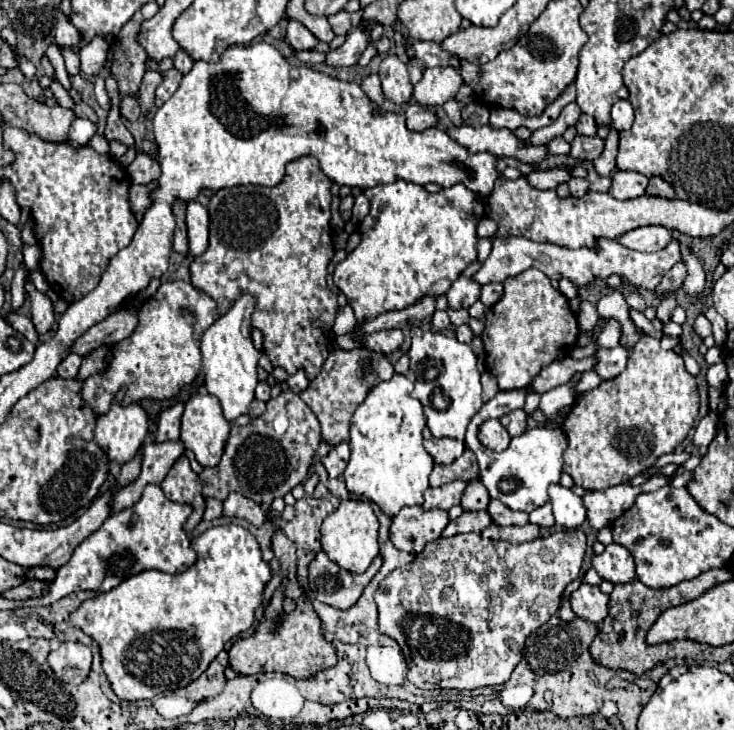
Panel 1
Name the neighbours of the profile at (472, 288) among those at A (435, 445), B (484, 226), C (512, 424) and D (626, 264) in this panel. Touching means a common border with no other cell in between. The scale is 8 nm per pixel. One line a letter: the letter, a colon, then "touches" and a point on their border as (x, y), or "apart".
A: apart
B: apart
C: apart
D: touches (476, 281)

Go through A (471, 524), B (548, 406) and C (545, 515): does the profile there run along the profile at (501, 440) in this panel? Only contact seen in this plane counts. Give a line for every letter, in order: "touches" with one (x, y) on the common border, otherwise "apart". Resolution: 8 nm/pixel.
A: apart
B: apart
C: apart

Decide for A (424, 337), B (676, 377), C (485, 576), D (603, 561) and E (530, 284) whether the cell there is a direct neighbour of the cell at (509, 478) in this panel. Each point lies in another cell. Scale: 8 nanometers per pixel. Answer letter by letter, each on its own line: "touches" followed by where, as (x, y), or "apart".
A: touches (470, 420)
B: touches (565, 449)
C: apart
D: apart
E: touches (511, 389)

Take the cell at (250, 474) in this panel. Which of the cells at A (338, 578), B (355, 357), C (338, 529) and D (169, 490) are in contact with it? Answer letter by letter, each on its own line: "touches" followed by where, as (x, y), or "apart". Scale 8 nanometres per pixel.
A: apart
B: touches (313, 414)
C: apart
D: touches (201, 486)

